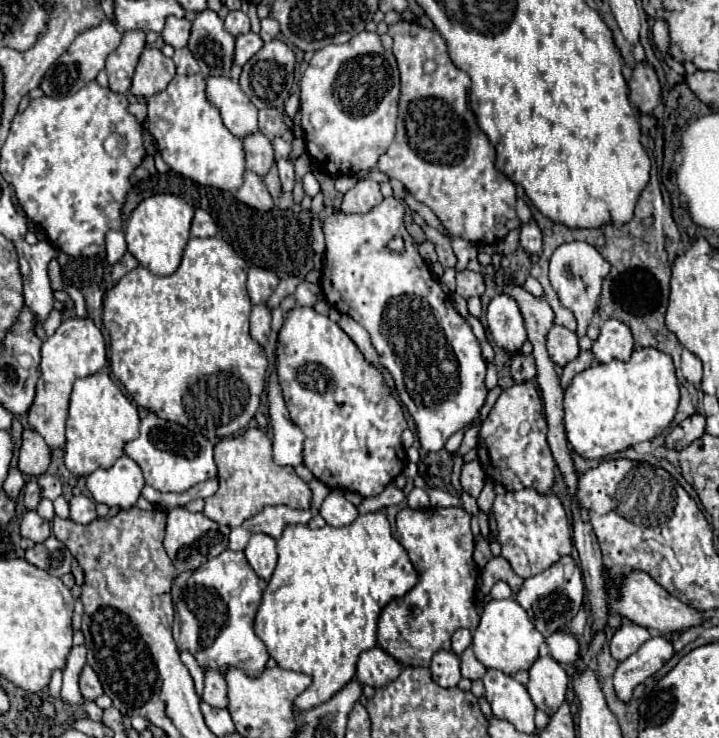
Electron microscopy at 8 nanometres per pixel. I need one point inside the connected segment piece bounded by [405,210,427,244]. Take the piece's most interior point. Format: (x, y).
(416, 231)

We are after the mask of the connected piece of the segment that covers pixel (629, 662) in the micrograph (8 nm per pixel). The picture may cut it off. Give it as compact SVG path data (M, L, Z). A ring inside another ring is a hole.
M653 636L631 658L619 662L619 666L613 674L617 698L623 700L623 702L629 702L633 688L637 684L645 682L657 670L661 670L661 666L671 656L673 656L673 644L667 642L663 636Z

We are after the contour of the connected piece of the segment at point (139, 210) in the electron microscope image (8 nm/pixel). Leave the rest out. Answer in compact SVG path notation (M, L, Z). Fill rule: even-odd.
M157 194L145 198L127 220L125 240L127 250L137 258L137 262L157 276L169 276L179 268L183 248L189 240L189 228L193 220L193 208L179 196Z

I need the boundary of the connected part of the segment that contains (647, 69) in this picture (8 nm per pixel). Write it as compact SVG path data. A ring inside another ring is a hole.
M637 64L629 82L629 100L641 114L651 114L661 102L661 86L651 64Z

